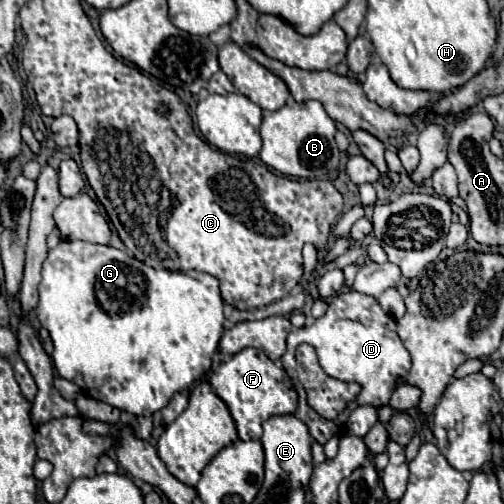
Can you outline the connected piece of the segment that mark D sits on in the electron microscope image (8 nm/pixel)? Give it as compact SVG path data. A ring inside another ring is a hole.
M353 289L343 291L337 297L333 297L327 313L323 317L315 319L315 323L311 327L293 329L287 337L287 351L281 357L281 361L283 361L283 369L293 379L293 385L299 393L299 407L297 407L295 415L299 415L299 419L307 425L309 435L321 445L325 445L331 435L341 433L343 421L341 419L335 419L335 421L325 419L307 405L305 389L297 381L297 371L295 371L295 349L301 343L309 343L317 351L319 365L323 367L323 371L329 377L339 379L339 381L355 381L361 385L361 391L355 397L355 405L373 405L377 409L387 405L393 389L405 379L405 375L409 373L409 367L411 367L411 355L397 335L395 319L381 309L381 305L375 297L357 293Z

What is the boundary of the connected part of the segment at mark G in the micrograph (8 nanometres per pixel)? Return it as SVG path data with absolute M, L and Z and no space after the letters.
M61 241L57 247L49 249L49 255L43 263L41 271L43 279L39 283L39 305L37 305L37 317L41 325L49 331L53 341L53 353L51 359L55 363L57 373L63 379L69 379L75 383L83 393L87 393L93 399L99 399L103 403L109 403L121 411L133 413L133 415L153 415L155 411L163 409L173 393L187 389L193 381L197 381L203 373L211 367L211 355L219 345L221 333L223 333L223 297L219 293L219 281L209 273L181 273L181 271L169 271L169 269L153 269L141 261L137 261L133 255L115 249L111 245L97 245L97 243L85 243L85 241Z

